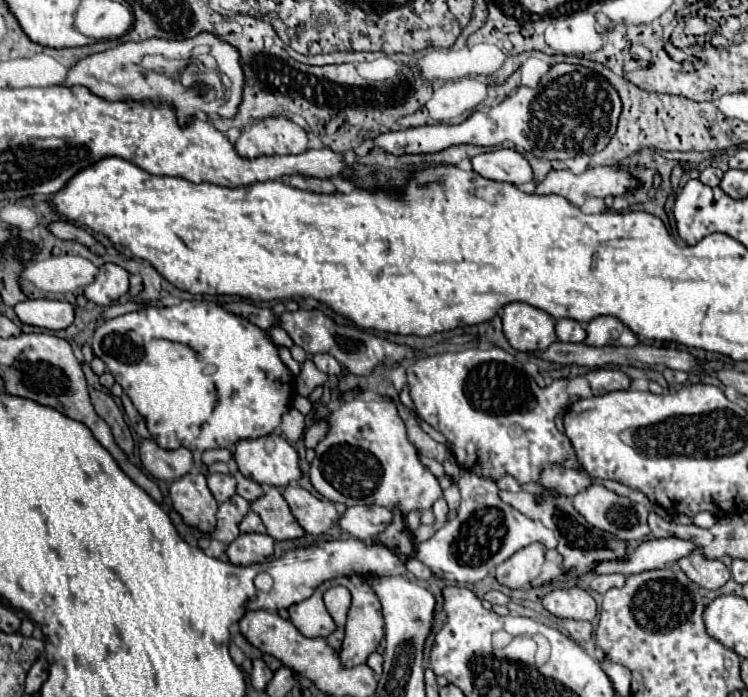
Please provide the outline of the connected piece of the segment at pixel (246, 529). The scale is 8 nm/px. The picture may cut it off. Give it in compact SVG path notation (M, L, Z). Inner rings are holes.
M250 511L244 521L240 523L240 531L242 533L266 533L266 527L264 523L260 521L260 515L256 515L254 511Z

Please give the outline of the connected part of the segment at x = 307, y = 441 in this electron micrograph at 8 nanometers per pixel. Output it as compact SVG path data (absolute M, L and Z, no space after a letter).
M328 417L318 419L316 423L312 423L310 429L304 433L304 445L306 445L308 449L314 449L314 447L324 439L328 427L330 427L330 425L328 425Z

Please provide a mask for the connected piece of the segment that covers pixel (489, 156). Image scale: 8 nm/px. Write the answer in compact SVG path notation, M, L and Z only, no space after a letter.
M496 149L480 153L470 159L472 169L486 179L506 181L506 183L526 183L532 181L532 169L528 161L514 149Z

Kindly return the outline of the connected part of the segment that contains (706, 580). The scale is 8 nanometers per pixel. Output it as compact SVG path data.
M692 551L676 563L696 585L704 589L720 589L731 578L729 569L720 559L706 559L700 551Z

